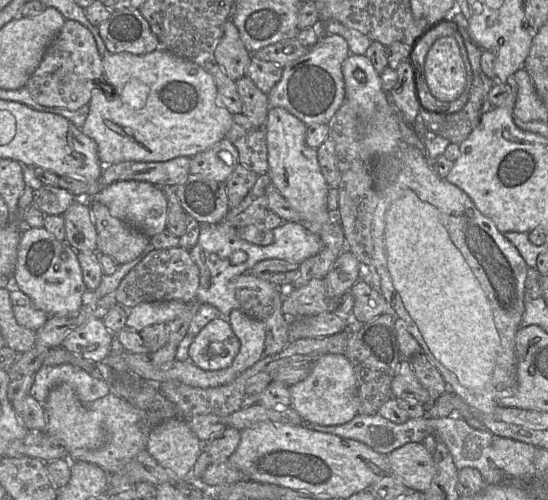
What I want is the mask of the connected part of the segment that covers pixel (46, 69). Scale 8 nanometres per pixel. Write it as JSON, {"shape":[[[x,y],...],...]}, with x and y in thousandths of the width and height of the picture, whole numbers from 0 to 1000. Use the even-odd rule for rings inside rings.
{"shape":[[[119,40],[115,54],[84,98],[73,128],[55,152],[47,176],[77,212],[137,222],[162,210],[170,176],[184,164],[188,122],[170,70],[144,44]]]}

